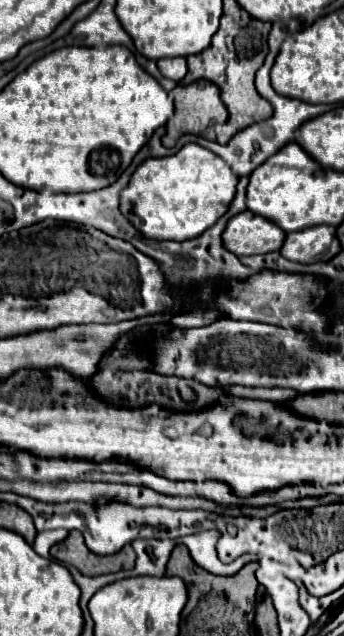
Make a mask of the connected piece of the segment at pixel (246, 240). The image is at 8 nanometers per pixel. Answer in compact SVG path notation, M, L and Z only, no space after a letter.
M244 210L228 220L222 240L224 248L228 248L232 254L252 256L280 250L284 236L286 234L276 224L252 214L250 210Z

